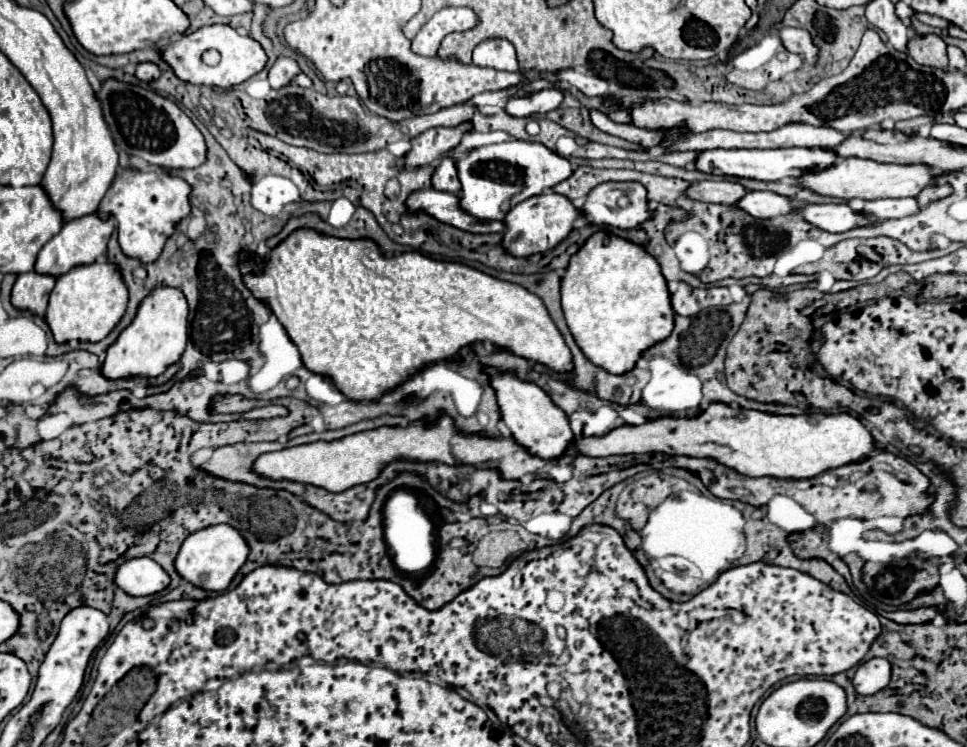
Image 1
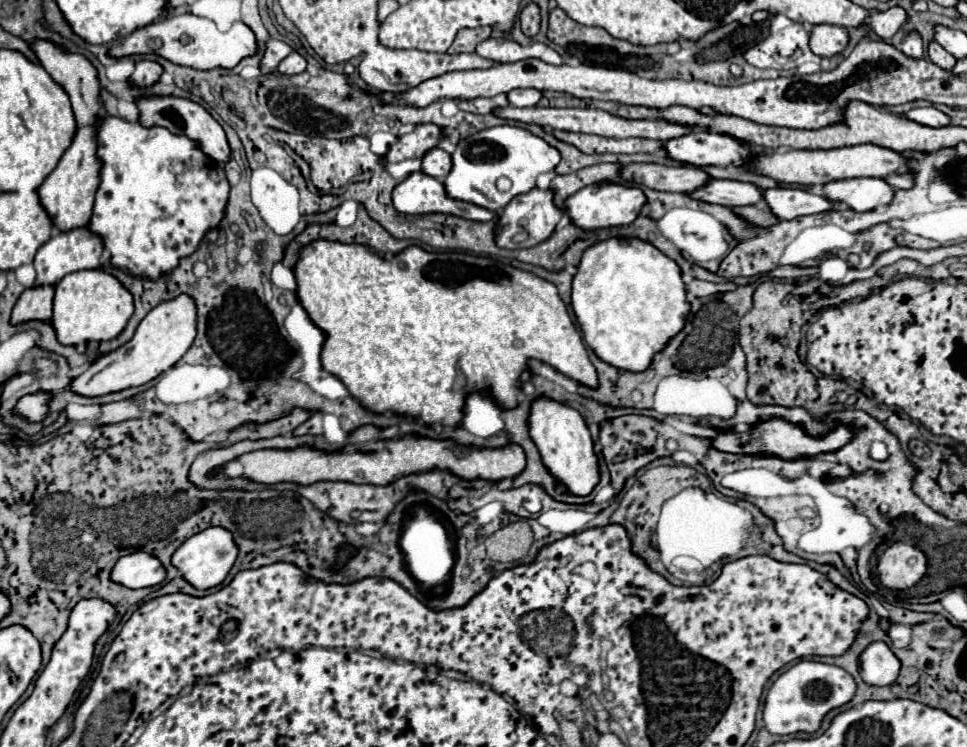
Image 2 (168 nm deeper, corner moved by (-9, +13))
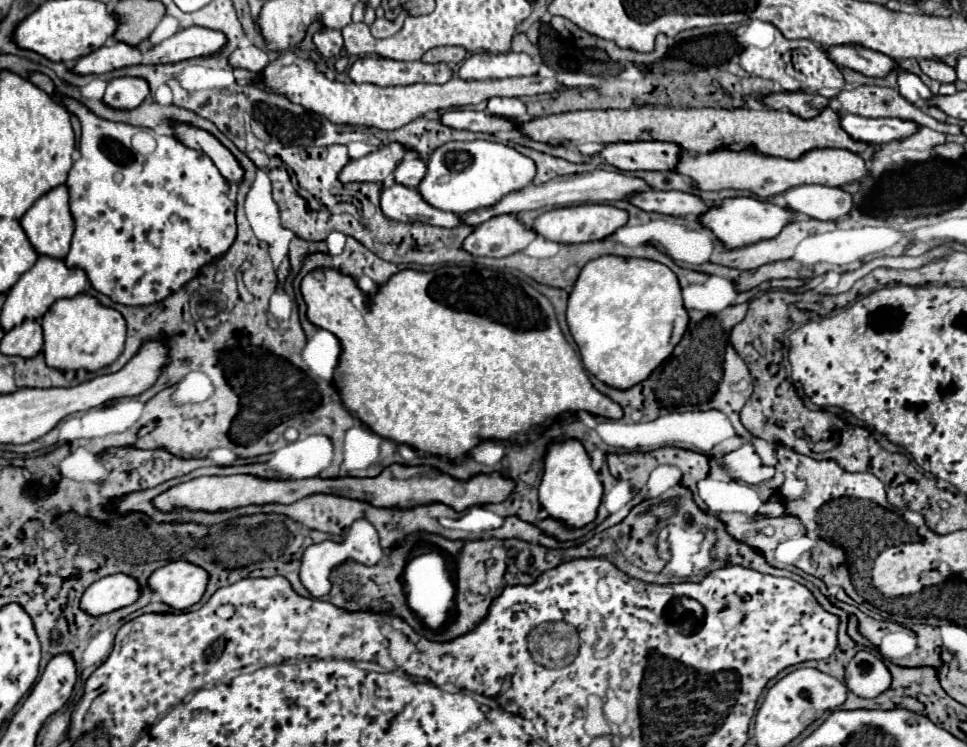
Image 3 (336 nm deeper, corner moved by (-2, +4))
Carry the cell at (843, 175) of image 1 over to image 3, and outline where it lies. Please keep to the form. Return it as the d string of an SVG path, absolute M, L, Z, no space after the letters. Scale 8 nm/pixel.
M718 149L712 153L698 155L698 157L684 153L680 157L680 165L676 167L676 171L682 175L690 175L702 191L746 189L746 191L756 193L762 199L782 195L800 185L816 183L816 185L840 187L840 185L862 181L866 175L870 175L870 169L860 155L852 151L844 151L844 149L814 149L812 153L806 153L798 161L788 161L780 157L764 157L764 155L756 155L750 149L740 151L740 153Z

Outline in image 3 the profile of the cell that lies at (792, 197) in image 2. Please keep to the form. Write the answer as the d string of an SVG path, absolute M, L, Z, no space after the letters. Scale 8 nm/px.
M738 197L738 199L726 199L720 205L710 207L708 213L700 217L700 221L728 247L728 249L738 249L762 239L772 239L776 237L790 221L794 213L788 207L776 205L772 201L764 199L754 199L754 197Z

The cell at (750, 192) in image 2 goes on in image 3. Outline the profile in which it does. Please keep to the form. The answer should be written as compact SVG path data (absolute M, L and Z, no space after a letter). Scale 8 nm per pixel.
M648 189L636 197L630 197L630 201L644 209L644 211L656 211L656 213L664 213L664 215L704 215L710 205L706 201L702 201L698 195L692 193L684 193L684 191L656 191L656 189Z

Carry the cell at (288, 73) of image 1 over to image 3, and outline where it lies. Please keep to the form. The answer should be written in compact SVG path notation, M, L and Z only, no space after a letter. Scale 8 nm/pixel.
M242 43L232 55L230 55L230 65L232 67L242 67L248 71L264 71L264 67L270 63L270 57L266 51L258 49L252 43Z

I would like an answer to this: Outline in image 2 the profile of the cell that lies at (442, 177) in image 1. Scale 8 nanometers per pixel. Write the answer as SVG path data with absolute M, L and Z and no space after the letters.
M433 148L427 156L421 158L421 170L437 180L445 180L447 172L451 170L451 156L445 150Z

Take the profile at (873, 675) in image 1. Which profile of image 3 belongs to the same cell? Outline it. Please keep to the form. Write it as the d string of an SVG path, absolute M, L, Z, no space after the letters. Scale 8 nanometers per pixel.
M858 651L846 667L846 687L858 697L878 697L890 687L890 671L870 651Z

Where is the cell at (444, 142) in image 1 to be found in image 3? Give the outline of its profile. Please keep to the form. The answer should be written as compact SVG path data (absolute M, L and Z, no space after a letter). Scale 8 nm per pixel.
M388 143L362 159L352 159L340 171L340 181L344 183L350 183L350 181L382 183L388 175L394 173L394 169L400 165L406 151L408 149L400 143Z

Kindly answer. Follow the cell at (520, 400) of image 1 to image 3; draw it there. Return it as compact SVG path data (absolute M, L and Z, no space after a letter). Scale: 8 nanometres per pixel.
M564 439L550 443L544 455L544 475L538 487L540 503L548 511L550 517L560 519L572 527L584 527L594 521L600 499L602 499L602 483L598 473L592 469L592 461L578 439Z

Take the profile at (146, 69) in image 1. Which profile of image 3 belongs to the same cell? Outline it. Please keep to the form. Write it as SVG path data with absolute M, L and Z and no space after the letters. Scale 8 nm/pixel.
M118 77L112 79L104 93L104 103L114 109L134 109L150 95L146 79L140 77Z

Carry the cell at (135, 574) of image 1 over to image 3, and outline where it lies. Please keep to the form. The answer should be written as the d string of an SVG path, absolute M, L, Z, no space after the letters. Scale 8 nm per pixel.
M114 573L92 583L82 595L80 607L90 615L104 615L134 603L140 597L140 585L136 577L126 573Z

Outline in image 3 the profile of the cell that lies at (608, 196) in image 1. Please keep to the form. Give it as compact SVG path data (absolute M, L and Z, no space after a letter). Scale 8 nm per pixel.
M588 203L588 205L576 205L576 207L558 207L552 211L546 211L536 217L532 229L556 243L586 243L586 241L600 241L612 235L616 229L626 225L628 213L624 209L612 207L612 205L598 205L598 203Z

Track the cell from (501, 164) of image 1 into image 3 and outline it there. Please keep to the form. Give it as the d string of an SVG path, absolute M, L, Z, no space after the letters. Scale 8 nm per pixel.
M452 141L436 149L428 159L428 173L418 185L420 195L432 207L468 215L472 211L494 207L502 197L520 191L536 177L536 165L530 157L498 141Z

